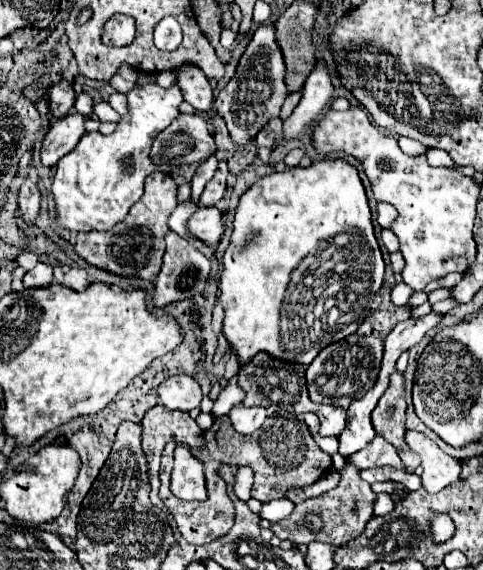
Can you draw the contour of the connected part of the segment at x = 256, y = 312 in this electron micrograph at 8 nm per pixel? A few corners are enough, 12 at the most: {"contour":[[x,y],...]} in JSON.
{"contour":[[324,158],[240,198],[220,272],[224,336],[310,364],[334,330],[284,300],[320,240],[360,228],[384,278],[358,170]]}

